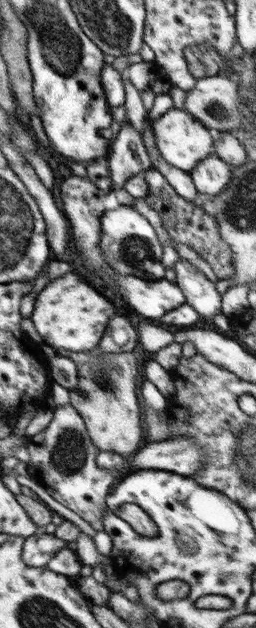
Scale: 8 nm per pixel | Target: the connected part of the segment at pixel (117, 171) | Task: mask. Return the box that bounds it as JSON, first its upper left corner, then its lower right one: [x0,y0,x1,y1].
[108,123,154,193]

